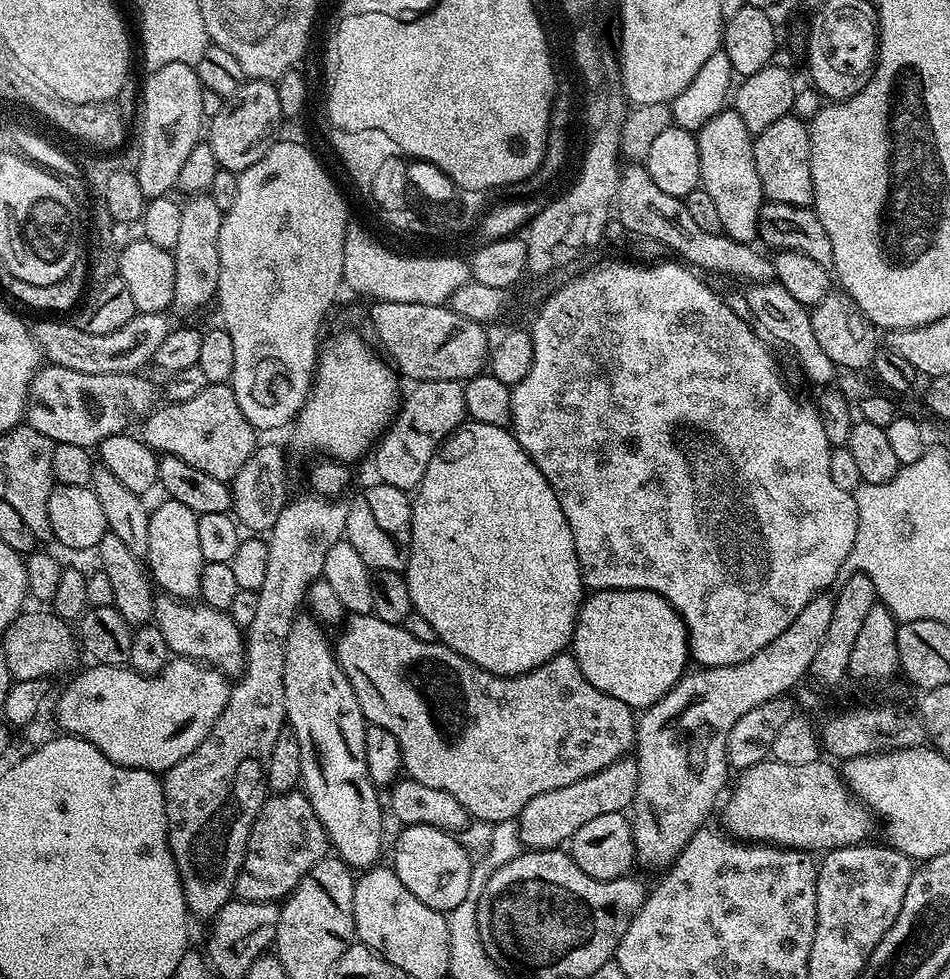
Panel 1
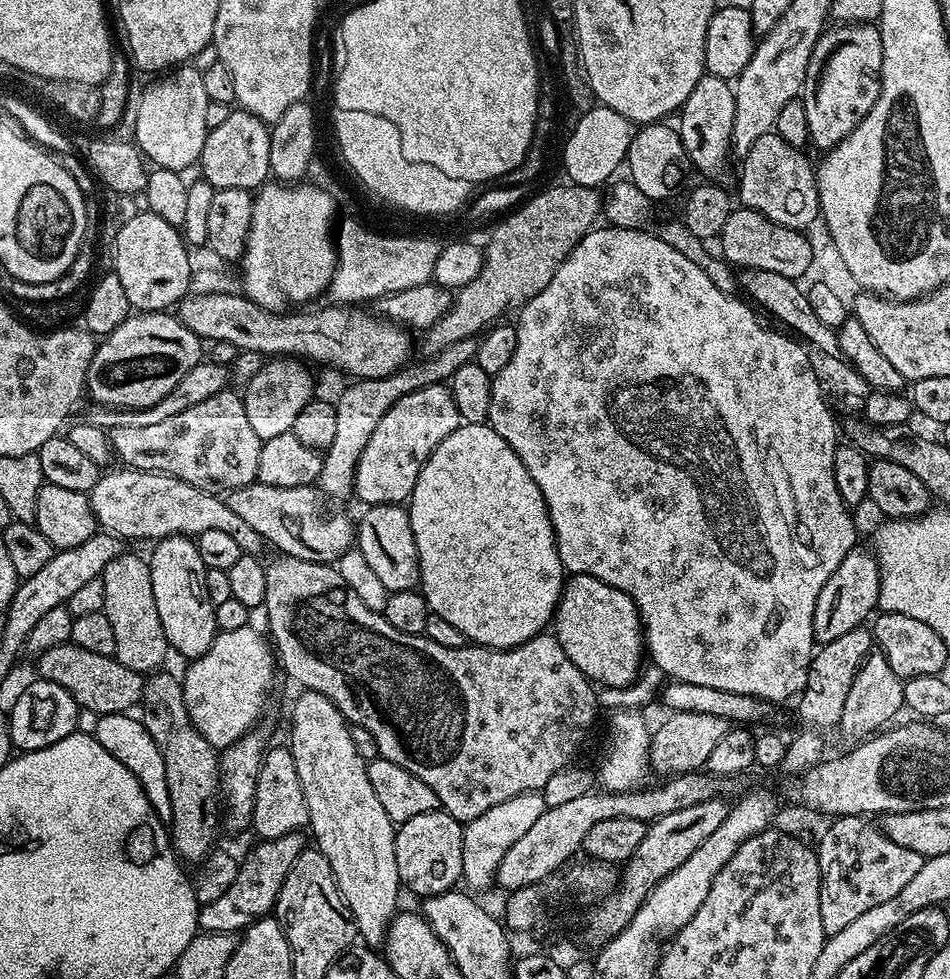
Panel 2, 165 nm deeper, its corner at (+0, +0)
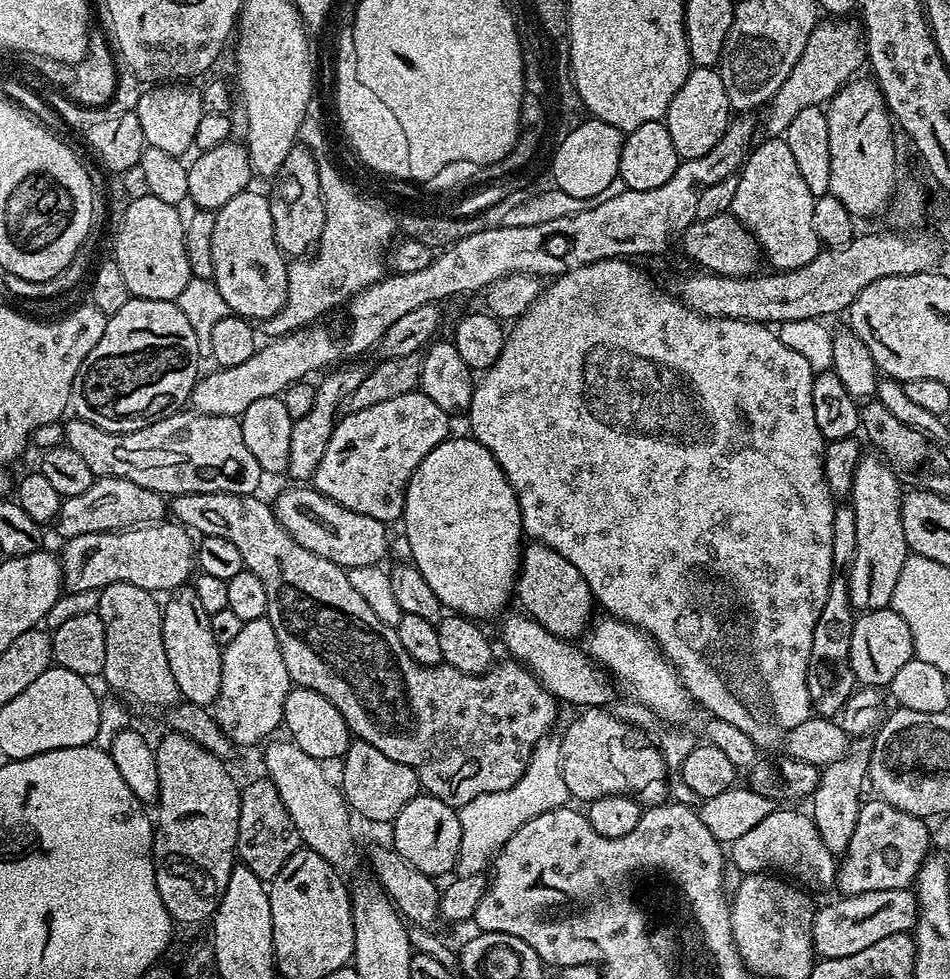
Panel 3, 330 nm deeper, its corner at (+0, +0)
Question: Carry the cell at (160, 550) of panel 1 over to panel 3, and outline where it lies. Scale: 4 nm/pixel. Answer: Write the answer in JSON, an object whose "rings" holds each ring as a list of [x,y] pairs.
{"rings":[[[195,587],[178,588],[165,600],[168,601],[162,604],[162,642],[181,697],[189,704],[215,705],[222,686],[222,645],[214,642],[210,616],[198,599]]]}

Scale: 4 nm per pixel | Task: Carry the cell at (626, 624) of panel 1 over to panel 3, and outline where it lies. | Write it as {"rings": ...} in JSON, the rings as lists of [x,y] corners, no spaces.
{"rings":[[[539,542],[529,545],[529,548],[527,545],[523,549],[520,557],[520,574],[516,577],[514,589],[515,599],[520,599],[519,607],[533,620],[546,626],[550,634],[561,636],[564,640],[583,637],[593,619],[592,608],[594,609],[592,591],[586,578],[582,578],[578,569],[571,562],[566,562],[558,550],[550,550],[550,546]]]}

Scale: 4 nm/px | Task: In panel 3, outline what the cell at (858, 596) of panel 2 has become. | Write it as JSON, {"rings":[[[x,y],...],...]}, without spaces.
{"rings":[[[861,455],[860,461],[856,464],[854,482],[850,493],[850,505],[857,522],[857,549],[852,564],[847,568],[846,575],[849,584],[849,601],[857,613],[873,612],[891,605],[894,586],[898,586],[898,574],[902,574],[902,566],[910,555],[906,534],[902,532],[901,481],[896,479],[895,473],[879,455],[871,455]]]}

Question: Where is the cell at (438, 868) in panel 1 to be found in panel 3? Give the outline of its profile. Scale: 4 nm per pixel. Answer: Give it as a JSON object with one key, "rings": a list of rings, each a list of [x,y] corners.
{"rings":[[[427,794],[415,796],[406,806],[402,806],[402,814],[398,814],[390,825],[392,831],[391,847],[395,848],[410,866],[418,866],[422,874],[433,878],[447,877],[456,867],[458,850],[462,842],[462,826],[459,811],[446,802]]]}

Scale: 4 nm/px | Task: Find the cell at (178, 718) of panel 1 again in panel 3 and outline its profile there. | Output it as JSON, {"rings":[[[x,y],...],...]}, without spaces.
{"rings":[[[267,618],[255,620],[254,622],[246,622],[242,626],[242,631],[234,637],[234,642],[223,645],[222,648],[222,686],[220,687],[220,696],[217,698],[214,705],[214,715],[218,722],[218,726],[230,737],[230,739],[232,739],[233,745],[236,746],[240,746],[240,744],[256,746],[256,743],[258,743],[259,740],[262,740],[261,742],[267,741],[269,737],[272,736],[270,735],[271,732],[274,731],[276,727],[279,729],[284,723],[284,707],[286,706],[286,698],[288,697],[289,692],[292,691],[293,687],[294,685],[290,678],[290,674],[286,670],[286,662],[282,662],[282,650],[278,646],[278,634],[274,634],[274,626],[272,623],[270,623]]]}

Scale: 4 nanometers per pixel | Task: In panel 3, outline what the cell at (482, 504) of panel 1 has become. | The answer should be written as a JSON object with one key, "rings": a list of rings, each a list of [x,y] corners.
{"rings":[[[453,435],[438,446],[434,446],[434,450],[430,450],[430,454],[426,454],[426,458],[422,458],[421,464],[418,465],[418,470],[414,470],[414,474],[406,486],[402,525],[404,524],[404,536],[408,539],[408,552],[412,555],[410,557],[411,563],[422,574],[422,578],[426,578],[426,582],[430,585],[430,590],[434,590],[434,594],[438,594],[441,605],[449,613],[467,616],[469,620],[484,622],[487,616],[497,615],[496,617],[499,617],[509,607],[509,605],[507,606],[508,599],[510,601],[513,599],[516,577],[520,574],[520,557],[522,555],[520,539],[525,539],[526,533],[522,526],[522,514],[518,506],[518,498],[514,494],[502,466],[498,466],[494,454],[490,454],[490,450],[486,450],[486,446],[482,446],[472,439],[471,435],[455,436]]]}

